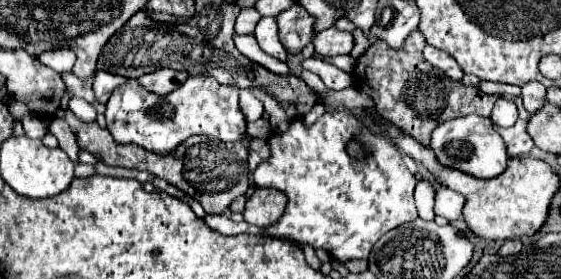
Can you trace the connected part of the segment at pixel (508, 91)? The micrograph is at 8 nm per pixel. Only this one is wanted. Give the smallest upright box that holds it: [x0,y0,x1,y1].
[478,81,520,97]

